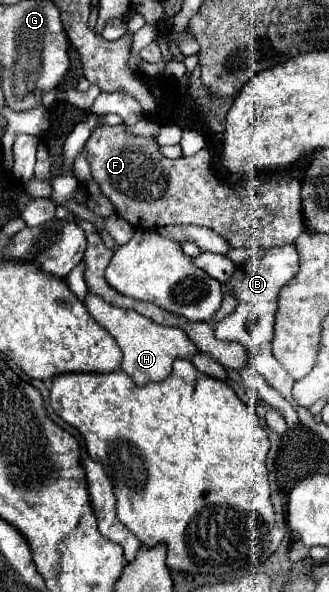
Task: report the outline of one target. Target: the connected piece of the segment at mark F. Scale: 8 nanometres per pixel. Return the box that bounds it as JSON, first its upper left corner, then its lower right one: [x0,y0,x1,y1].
[86,124,304,248]

